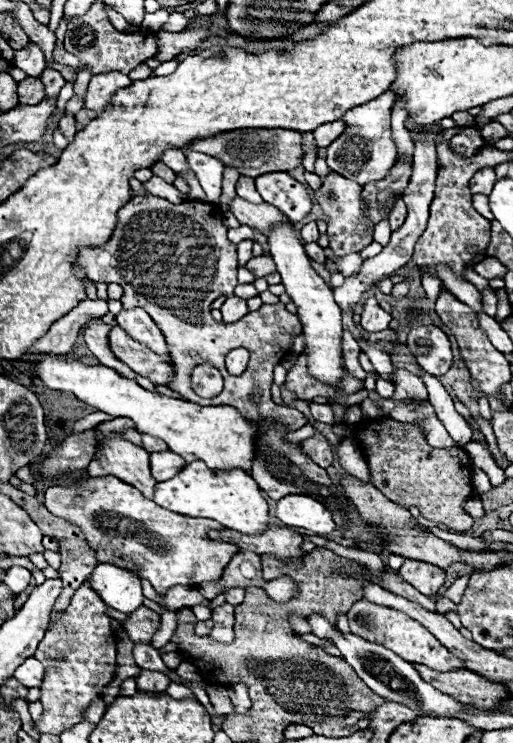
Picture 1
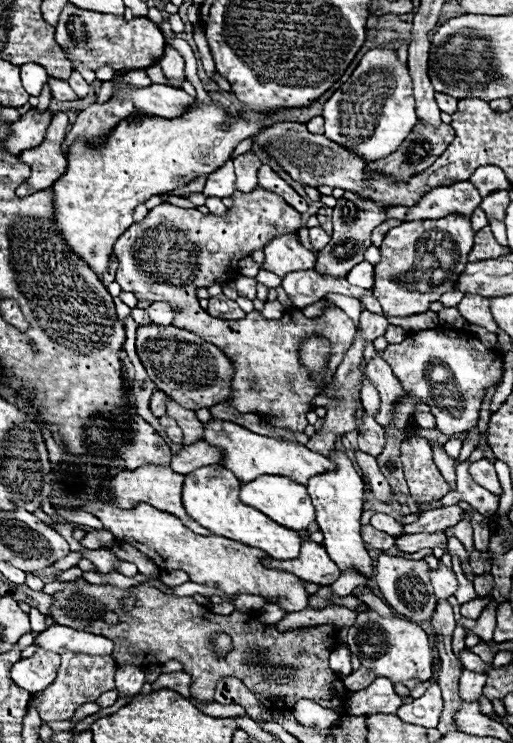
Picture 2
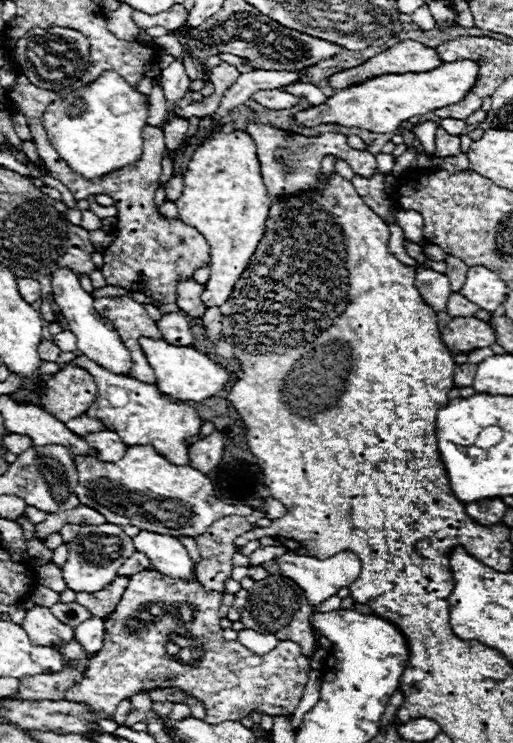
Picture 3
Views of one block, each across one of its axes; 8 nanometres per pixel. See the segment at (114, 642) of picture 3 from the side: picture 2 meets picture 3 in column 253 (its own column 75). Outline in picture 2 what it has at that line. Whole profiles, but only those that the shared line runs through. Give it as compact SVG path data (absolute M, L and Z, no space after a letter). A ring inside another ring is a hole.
M64 652L56 680L42 692L38 700L40 718L44 722L70 720L78 706L86 702L96 702L100 694L114 690L114 670L116 670L116 662L112 660L112 656L90 656L90 654L78 654L78 652Z

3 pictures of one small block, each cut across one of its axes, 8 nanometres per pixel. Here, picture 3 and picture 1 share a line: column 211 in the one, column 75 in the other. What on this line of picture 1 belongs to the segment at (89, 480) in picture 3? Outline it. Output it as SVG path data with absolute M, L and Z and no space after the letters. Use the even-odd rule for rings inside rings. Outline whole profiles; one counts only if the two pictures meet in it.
M114 476L76 480L68 486L50 486L44 494L44 506L54 516L78 524L90 548L96 548L98 562L132 570L138 578L148 580L160 594L168 592L172 586L198 586L218 580L232 556L238 554L234 544L216 542L206 536L206 530L222 528L218 522L166 512L166 508L158 508L154 500L144 498L134 486Z

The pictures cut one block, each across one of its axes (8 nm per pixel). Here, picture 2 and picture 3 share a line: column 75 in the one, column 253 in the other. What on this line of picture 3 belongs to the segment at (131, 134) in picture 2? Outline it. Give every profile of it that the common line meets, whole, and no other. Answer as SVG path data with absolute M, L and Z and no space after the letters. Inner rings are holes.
M218 132L208 142L202 142L188 162L184 190L174 204L180 214L178 218L196 228L210 244L210 278L202 302L206 308L220 308L264 234L264 222L272 204L272 196L260 176L254 140L246 132Z

